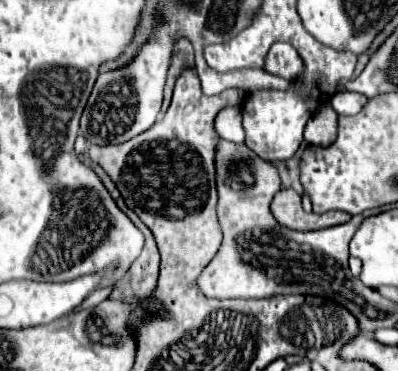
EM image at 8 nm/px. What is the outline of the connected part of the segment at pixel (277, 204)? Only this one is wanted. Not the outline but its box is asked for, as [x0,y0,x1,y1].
[271,189,351,231]

